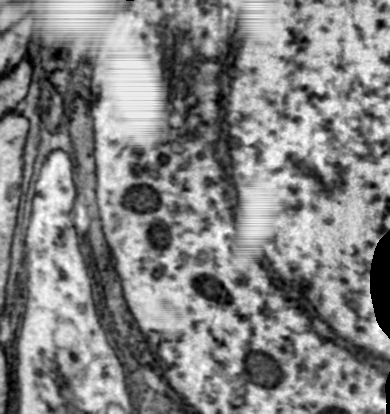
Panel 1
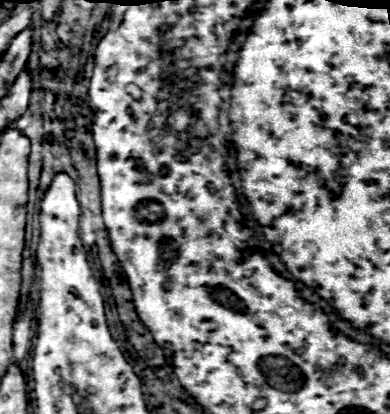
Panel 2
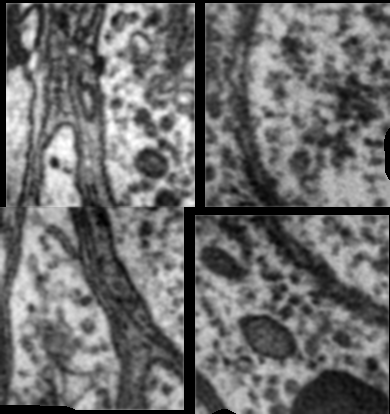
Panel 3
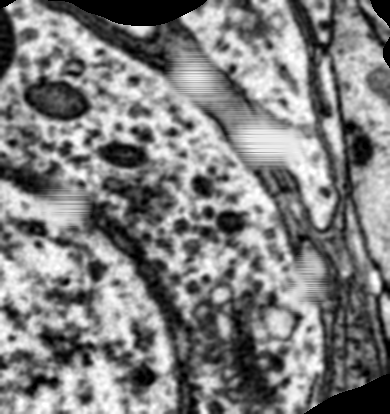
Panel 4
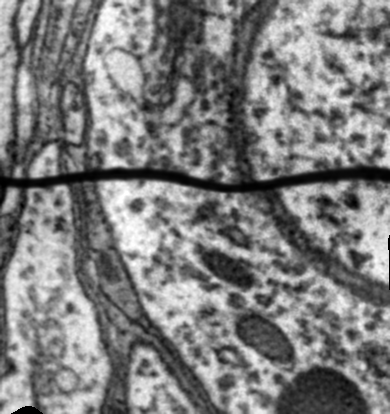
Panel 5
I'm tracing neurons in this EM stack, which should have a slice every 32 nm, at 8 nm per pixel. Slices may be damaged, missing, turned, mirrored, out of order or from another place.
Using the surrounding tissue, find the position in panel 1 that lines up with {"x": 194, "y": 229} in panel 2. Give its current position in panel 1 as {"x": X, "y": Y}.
{"x": 188, "y": 219}

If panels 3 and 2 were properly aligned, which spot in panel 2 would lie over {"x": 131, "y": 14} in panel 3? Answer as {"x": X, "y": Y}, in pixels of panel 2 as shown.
{"x": 124, "y": 64}

